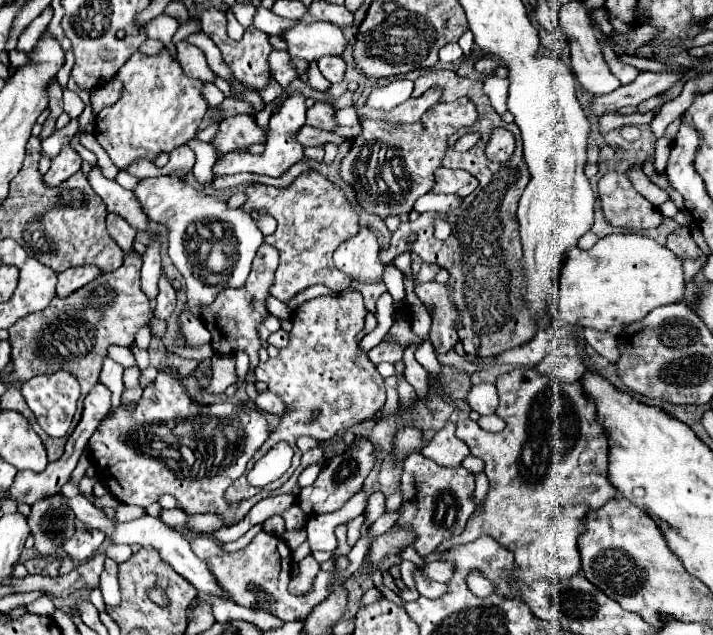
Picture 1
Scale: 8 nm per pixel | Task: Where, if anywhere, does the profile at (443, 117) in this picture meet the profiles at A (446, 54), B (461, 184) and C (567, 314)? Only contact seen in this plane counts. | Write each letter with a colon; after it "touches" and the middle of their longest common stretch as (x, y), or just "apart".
A: apart
B: touches (433, 179)
C: apart

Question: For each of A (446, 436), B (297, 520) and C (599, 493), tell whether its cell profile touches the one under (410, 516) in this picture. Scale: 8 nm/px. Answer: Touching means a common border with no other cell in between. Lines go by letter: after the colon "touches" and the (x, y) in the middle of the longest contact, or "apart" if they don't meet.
A: touches (437, 463)
B: apart
C: touches (456, 535)

